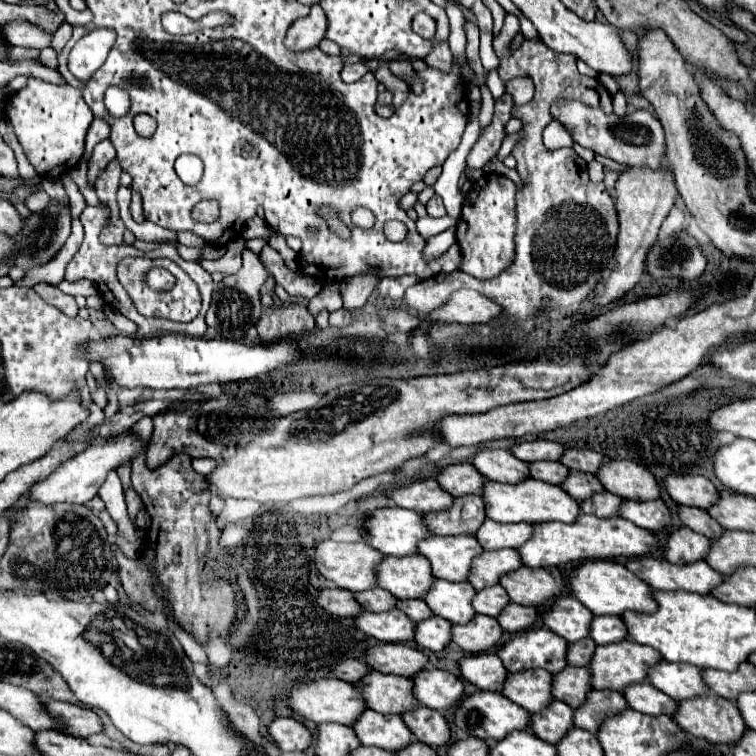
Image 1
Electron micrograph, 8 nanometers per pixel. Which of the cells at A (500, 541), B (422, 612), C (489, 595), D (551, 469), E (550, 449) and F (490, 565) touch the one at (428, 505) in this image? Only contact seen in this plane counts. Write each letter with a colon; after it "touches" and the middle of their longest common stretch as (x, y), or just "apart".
A: apart
B: apart
C: apart
D: apart
E: apart
F: apart

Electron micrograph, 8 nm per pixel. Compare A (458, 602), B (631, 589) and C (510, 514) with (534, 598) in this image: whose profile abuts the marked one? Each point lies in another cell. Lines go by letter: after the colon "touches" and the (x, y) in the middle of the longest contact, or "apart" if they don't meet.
A: apart
B: touches (565, 582)
C: apart

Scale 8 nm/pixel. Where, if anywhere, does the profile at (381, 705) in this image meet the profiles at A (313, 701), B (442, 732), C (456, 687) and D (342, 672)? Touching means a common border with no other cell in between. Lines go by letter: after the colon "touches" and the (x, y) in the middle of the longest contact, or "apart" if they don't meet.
A: touches (360, 694)
B: touches (410, 709)
C: touches (413, 692)
D: touches (362, 677)

